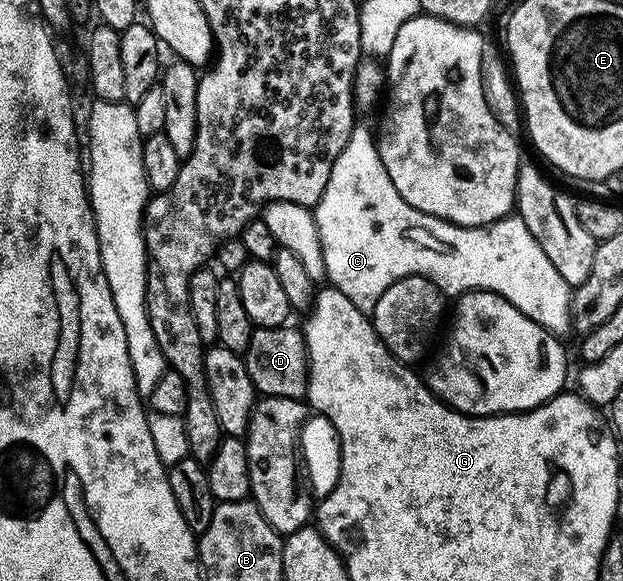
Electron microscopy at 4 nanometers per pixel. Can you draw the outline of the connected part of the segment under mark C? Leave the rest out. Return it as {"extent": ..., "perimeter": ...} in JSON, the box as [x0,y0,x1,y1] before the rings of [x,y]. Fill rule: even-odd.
{"extent":[315,123,571,335],"perimeter":[[[361,123],[354,124],[353,134],[349,137],[347,147],[343,147],[343,151],[337,156],[331,167],[327,187],[315,207],[315,216],[319,239],[323,247],[323,259],[325,260],[324,276],[329,277],[328,284],[334,289],[343,291],[343,295],[347,295],[347,299],[351,299],[351,303],[355,303],[355,307],[359,307],[359,311],[363,311],[367,315],[372,314],[377,297],[383,295],[383,291],[387,291],[387,287],[391,287],[391,283],[395,283],[404,277],[426,277],[428,281],[435,283],[437,290],[446,298],[456,298],[460,294],[468,293],[470,289],[486,289],[488,293],[498,293],[503,299],[507,299],[507,303],[511,303],[516,309],[523,311],[523,315],[527,315],[527,319],[539,323],[549,333],[562,335],[561,333],[566,332],[568,334],[570,332],[569,299],[571,286],[565,282],[563,275],[559,275],[559,271],[555,271],[555,267],[551,267],[551,259],[547,259],[547,255],[543,255],[543,247],[539,247],[535,235],[531,235],[531,231],[527,231],[527,223],[523,223],[523,219],[519,216],[510,215],[492,221],[491,224],[484,227],[466,227],[466,225],[453,225],[450,221],[444,221],[435,215],[427,215],[423,211],[411,207],[411,203],[407,203],[403,199],[403,195],[399,195],[399,191],[395,191],[395,183],[391,183],[391,179],[387,175],[387,167],[383,167],[383,159],[379,159],[374,134],[371,129],[369,133],[368,127],[361,125]]]}

